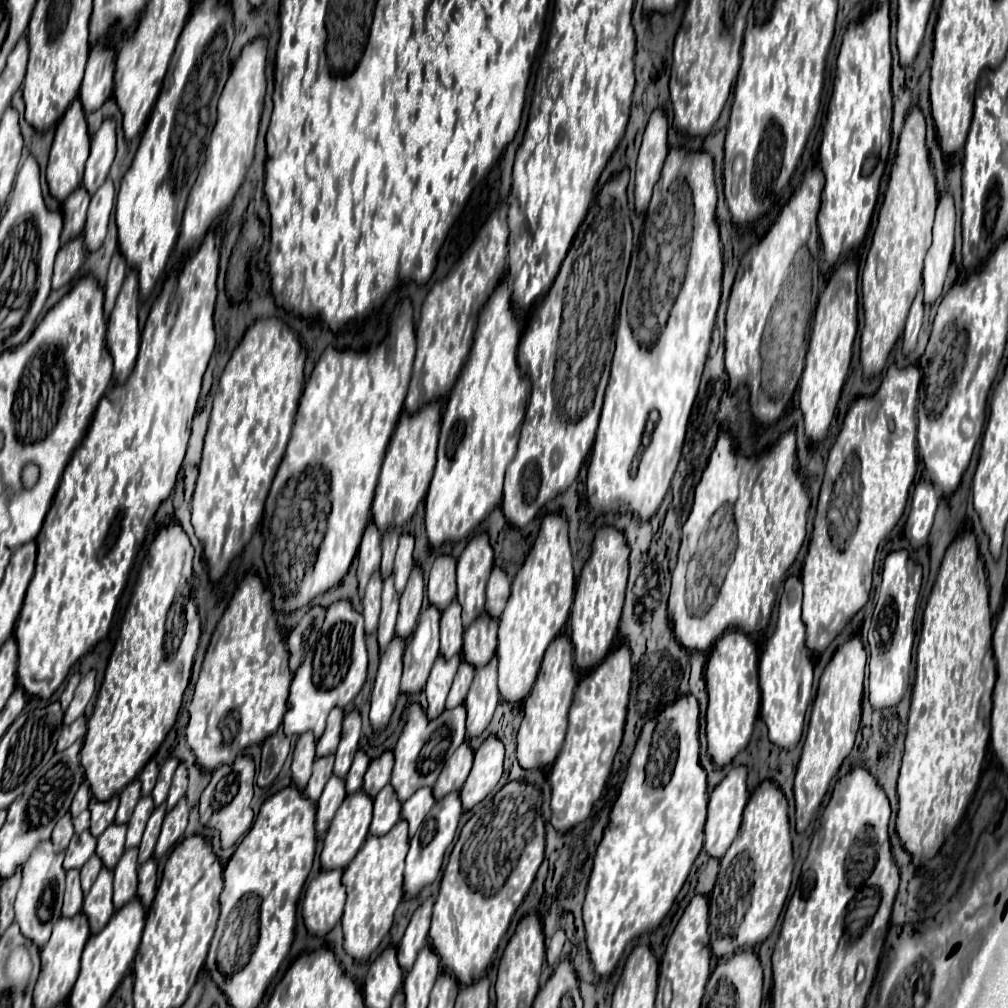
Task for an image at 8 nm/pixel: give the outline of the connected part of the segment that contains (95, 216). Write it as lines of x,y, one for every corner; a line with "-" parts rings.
108,178
104,188
100,188
90,200
88,220
86,220
86,226
84,226
86,252
94,252
104,244
112,206
114,206
114,186
112,186
112,180

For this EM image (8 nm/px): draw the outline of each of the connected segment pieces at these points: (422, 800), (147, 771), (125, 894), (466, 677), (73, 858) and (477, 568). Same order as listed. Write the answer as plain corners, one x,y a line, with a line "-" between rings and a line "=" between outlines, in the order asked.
420,788
420,792
416,792
412,798
408,798
402,804
402,818
410,826
410,836
416,834
416,830
424,822
426,814
430,812
432,804
434,804
434,796
432,796
430,788
=
150,760
146,764
146,768
142,770
140,774
140,782
142,782
142,796
150,796
154,784
156,784
156,778
158,778
158,764
154,760
=
130,848
120,858
120,864
114,868
114,908
120,910
132,898
136,898
136,878
138,870
138,848
=
462,662
460,668
458,668
458,674
456,674
456,680
452,684
452,690
448,694
446,708
456,708
464,702
464,698
468,694
468,688
472,684
472,678
474,678
474,668
468,662
=
86,830
82,834
76,834
66,850
66,858
64,858
64,870
80,870
88,858
94,854
96,850
96,838
=
476,534
458,560
458,602
462,606
464,628
482,612
486,602
486,582
494,568
488,534

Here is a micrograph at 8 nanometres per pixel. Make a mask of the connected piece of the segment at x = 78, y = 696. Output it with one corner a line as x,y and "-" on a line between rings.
88,672
86,676
82,676
82,680
80,680
80,684
76,688
74,700
72,700
70,708
64,714
64,724
66,726
70,726
76,718
84,716
84,710
86,710
90,698
94,696
94,690
96,690
96,674
94,672

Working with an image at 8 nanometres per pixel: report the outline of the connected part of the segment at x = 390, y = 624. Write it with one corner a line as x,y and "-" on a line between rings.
390,576
388,580
384,580
384,590
382,590
382,614
380,614
380,624
378,624
380,654
386,652
386,646
394,638
396,616
398,616
398,592
394,590
394,578

